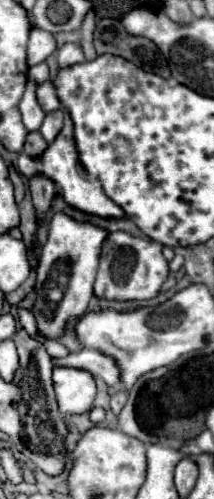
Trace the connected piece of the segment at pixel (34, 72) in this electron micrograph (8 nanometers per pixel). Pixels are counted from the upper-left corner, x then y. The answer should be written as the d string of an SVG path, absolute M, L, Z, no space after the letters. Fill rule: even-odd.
M40 63L40 65L30 67L28 77L30 77L32 81L36 81L38 85L40 85L40 83L44 83L44 81L48 81L48 77L50 77L50 73L48 73L48 65L46 65L46 63Z

